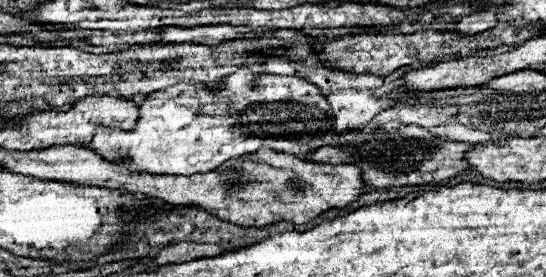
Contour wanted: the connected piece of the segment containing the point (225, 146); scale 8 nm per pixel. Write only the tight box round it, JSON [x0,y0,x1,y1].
[96,67,334,175]

